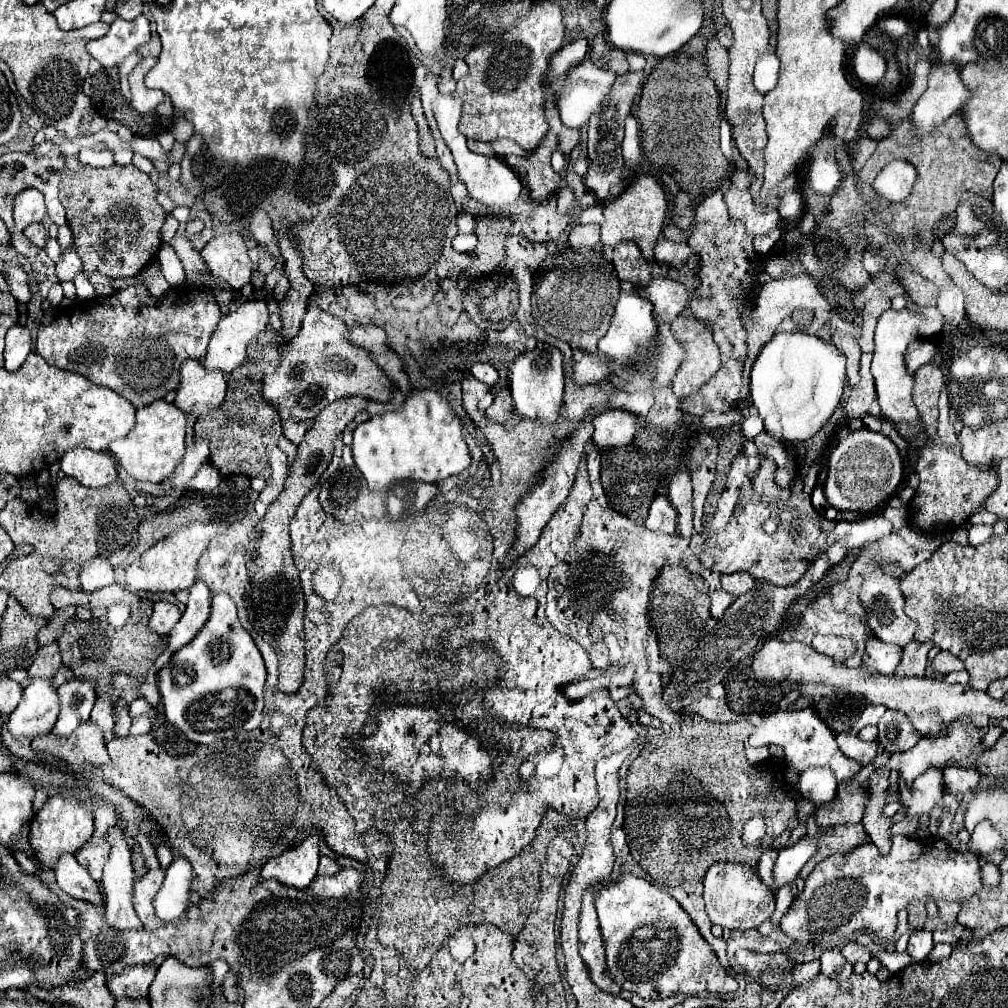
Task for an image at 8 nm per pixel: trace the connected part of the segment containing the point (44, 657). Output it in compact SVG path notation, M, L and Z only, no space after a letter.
M52 642L52 644L38 648L36 660L28 668L28 676L30 678L34 678L34 676L54 676L60 666L62 666L60 650L58 650L58 644Z

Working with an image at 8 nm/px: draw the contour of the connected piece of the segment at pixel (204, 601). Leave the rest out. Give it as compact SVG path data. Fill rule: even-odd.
M198 580L190 588L186 610L184 610L182 618L176 622L176 626L172 628L172 632L168 636L168 646L166 648L170 652L176 652L182 646L186 646L202 630L202 626L208 622L210 598L212 598L212 594L202 580Z

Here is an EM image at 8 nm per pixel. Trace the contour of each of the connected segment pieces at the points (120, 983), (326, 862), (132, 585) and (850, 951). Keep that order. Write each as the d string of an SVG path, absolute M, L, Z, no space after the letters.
M136 964L122 970L118 976L108 976L108 990L116 998L144 998L148 996L148 986L156 976L156 964Z
M320 856L320 868L318 868L318 874L320 876L334 876L336 872L340 872L340 866L336 860L328 858L328 856Z
M194 522L190 526L184 526L172 534L168 534L164 540L160 540L158 544L154 544L152 548L148 548L138 560L134 560L128 568L126 568L126 590L130 592L180 592L180 590L188 590L194 584L194 576L196 576L196 562L198 558L204 554L204 550L208 548L210 540L220 532L228 528L228 524L200 524Z
M848 942L844 948L842 948L842 954L848 962L856 964L856 962L868 962L872 958L870 950L862 944L856 944L856 942Z

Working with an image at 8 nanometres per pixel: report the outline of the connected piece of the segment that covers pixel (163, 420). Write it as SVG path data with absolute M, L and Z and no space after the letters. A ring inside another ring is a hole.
M156 400L150 406L136 410L134 428L124 438L112 440L108 450L116 456L116 460L132 478L140 482L160 484L174 472L176 464L184 456L184 430L186 430L186 414L174 404L168 404L166 400Z

